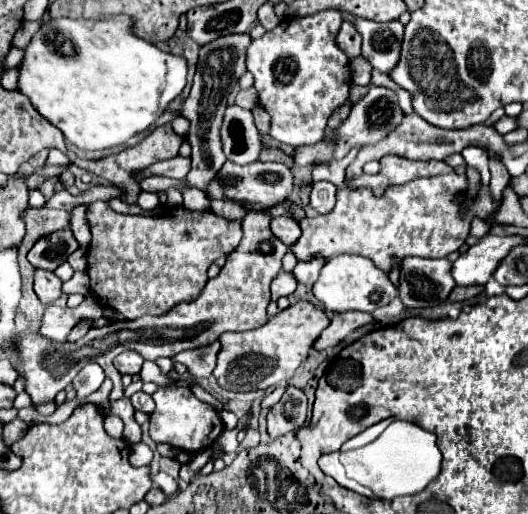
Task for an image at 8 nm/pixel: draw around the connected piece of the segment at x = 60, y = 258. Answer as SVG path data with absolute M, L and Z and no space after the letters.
M63 229L57 233L51 233L49 237L41 237L33 249L29 251L29 263L35 269L55 271L61 263L67 261L67 257L79 247L77 239L73 237L71 229Z

